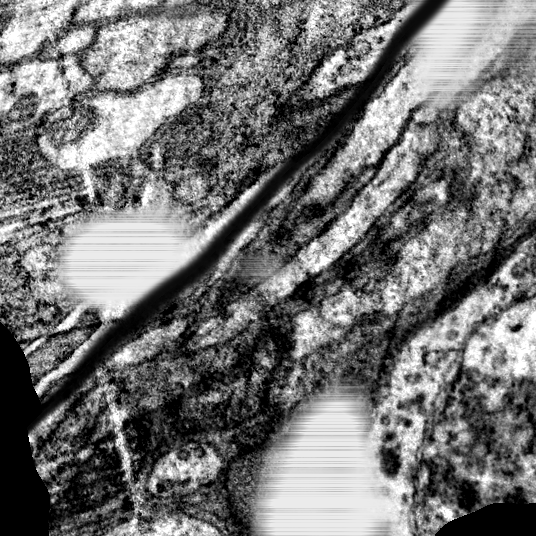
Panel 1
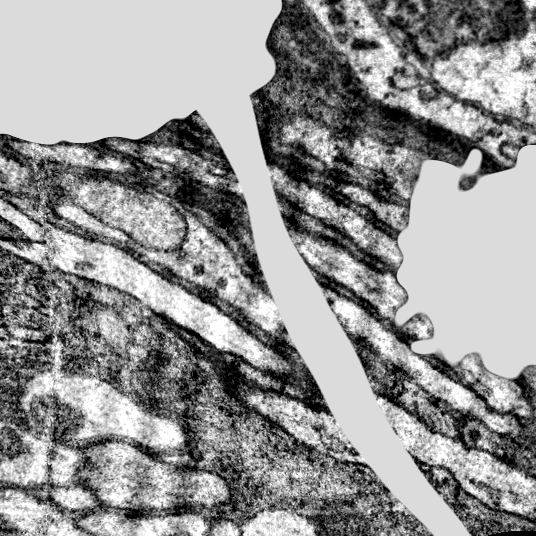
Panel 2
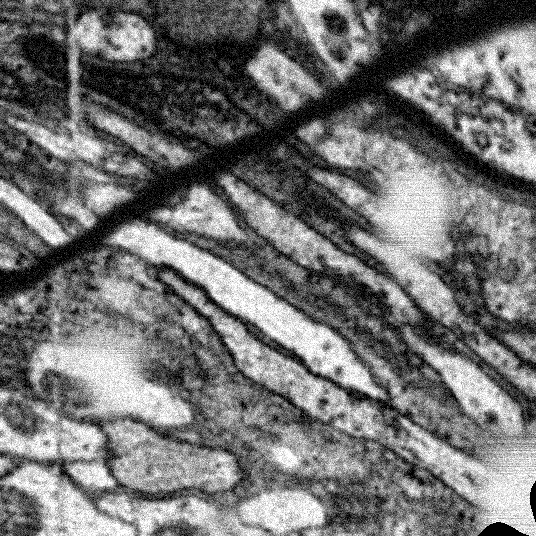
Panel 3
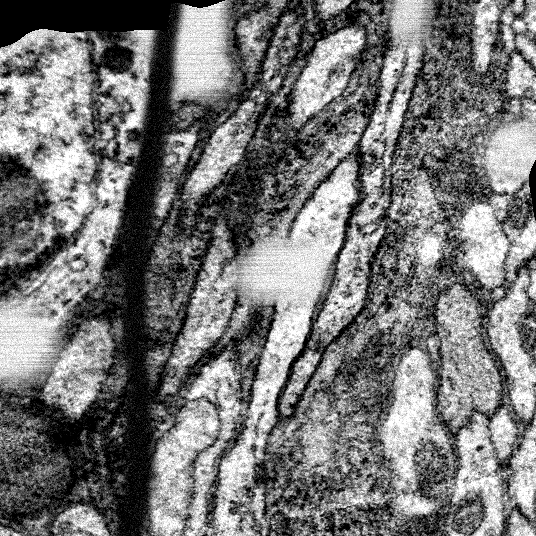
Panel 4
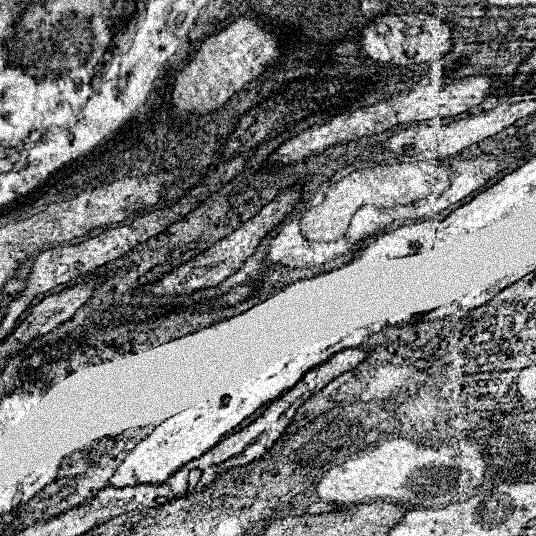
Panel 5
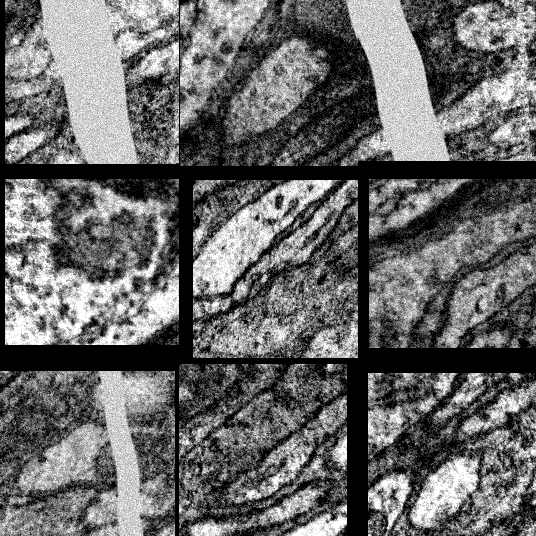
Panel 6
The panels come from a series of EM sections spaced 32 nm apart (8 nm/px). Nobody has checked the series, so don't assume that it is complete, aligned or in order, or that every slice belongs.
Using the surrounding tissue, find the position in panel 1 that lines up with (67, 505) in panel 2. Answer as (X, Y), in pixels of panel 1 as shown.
(72, 32)

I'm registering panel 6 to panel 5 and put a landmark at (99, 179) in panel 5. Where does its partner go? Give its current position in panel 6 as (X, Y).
(512, 193)

